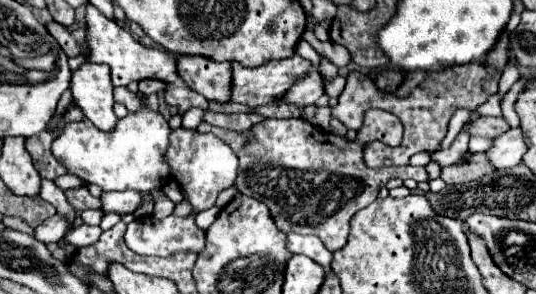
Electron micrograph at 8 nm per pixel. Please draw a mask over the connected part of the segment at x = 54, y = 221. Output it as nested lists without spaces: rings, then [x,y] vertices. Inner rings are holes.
[[[55,214],[51,218],[47,218],[45,222],[41,222],[37,228],[35,228],[35,238],[49,244],[49,242],[61,242],[63,236],[65,236],[65,230],[67,230],[67,222],[63,216]]]

